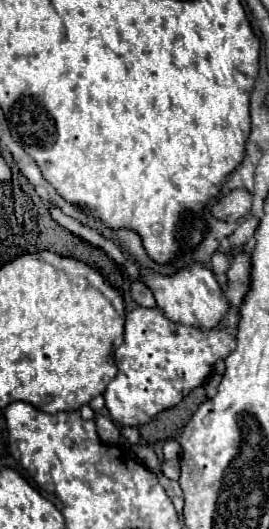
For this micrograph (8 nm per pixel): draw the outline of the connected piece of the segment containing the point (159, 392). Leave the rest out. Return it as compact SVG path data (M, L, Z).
M235 251L229 259L227 283L221 285L221 293L229 303L229 311L221 317L213 329L201 329L181 323L169 323L161 315L149 309L135 309L127 313L125 339L115 349L117 377L107 385L103 397L109 417L117 425L137 427L147 423L159 411L169 409L181 401L191 389L205 383L213 365L219 359L227 359L235 349L235 333L241 319L241 305L251 289L251 255L247 251Z

